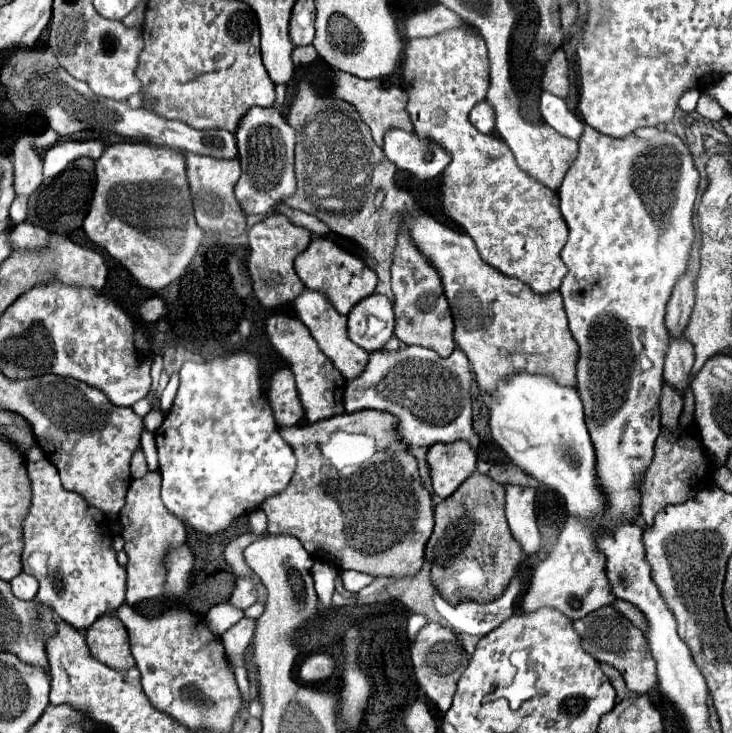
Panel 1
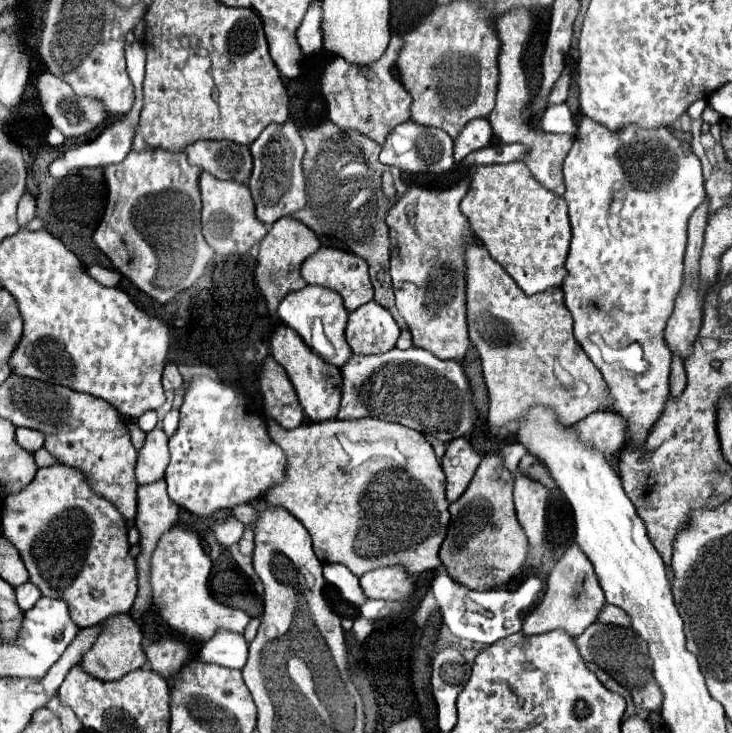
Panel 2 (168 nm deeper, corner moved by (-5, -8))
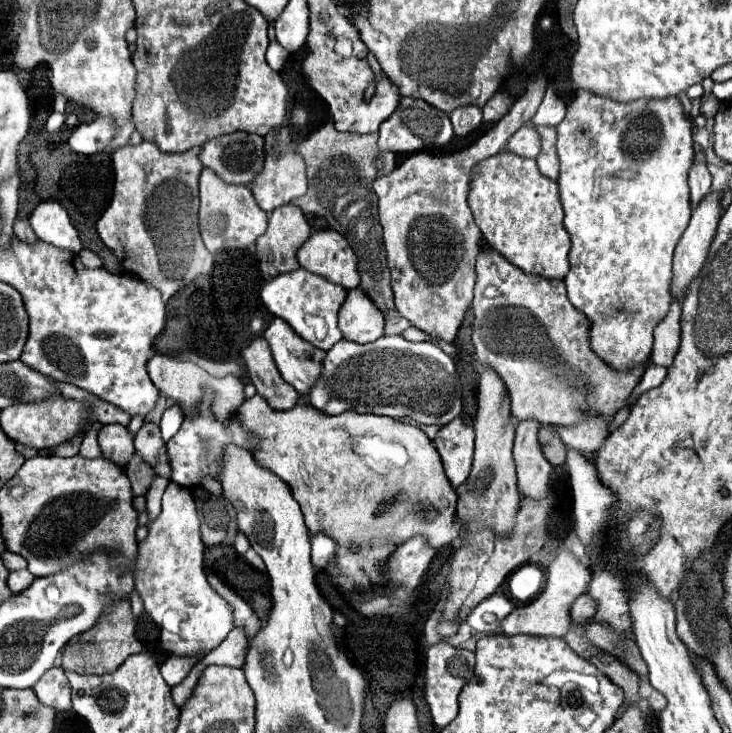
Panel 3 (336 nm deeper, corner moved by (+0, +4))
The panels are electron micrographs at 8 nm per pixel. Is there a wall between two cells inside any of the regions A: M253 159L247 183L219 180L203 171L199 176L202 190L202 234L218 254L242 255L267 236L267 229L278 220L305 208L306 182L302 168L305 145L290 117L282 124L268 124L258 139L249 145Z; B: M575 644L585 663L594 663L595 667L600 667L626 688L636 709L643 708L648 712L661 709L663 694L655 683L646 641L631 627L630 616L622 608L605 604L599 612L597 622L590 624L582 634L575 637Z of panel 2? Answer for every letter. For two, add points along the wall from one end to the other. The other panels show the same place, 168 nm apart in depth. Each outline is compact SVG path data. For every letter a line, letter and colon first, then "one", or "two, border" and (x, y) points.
A: two, border (247, 183), (254, 206), (254, 215), (267, 228)
B: two, border (597, 622), (614, 624), (630, 627)

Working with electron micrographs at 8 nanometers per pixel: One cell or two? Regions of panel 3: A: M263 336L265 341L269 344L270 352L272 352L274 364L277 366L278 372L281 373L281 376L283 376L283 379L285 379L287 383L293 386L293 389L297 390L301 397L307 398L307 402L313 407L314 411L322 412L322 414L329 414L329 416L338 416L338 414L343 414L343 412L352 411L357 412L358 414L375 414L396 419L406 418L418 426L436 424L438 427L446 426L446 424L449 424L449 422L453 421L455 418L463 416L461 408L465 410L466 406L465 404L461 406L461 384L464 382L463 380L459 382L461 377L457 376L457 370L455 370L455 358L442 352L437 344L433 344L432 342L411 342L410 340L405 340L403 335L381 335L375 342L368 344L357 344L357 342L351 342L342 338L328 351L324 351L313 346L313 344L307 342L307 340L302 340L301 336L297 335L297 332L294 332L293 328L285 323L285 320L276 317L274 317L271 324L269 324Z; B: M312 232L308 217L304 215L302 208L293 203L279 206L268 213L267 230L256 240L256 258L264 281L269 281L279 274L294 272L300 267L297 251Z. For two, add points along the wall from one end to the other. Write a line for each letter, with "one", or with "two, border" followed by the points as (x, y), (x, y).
A: two, border (326, 351), (318, 376), (304, 396)
B: one

